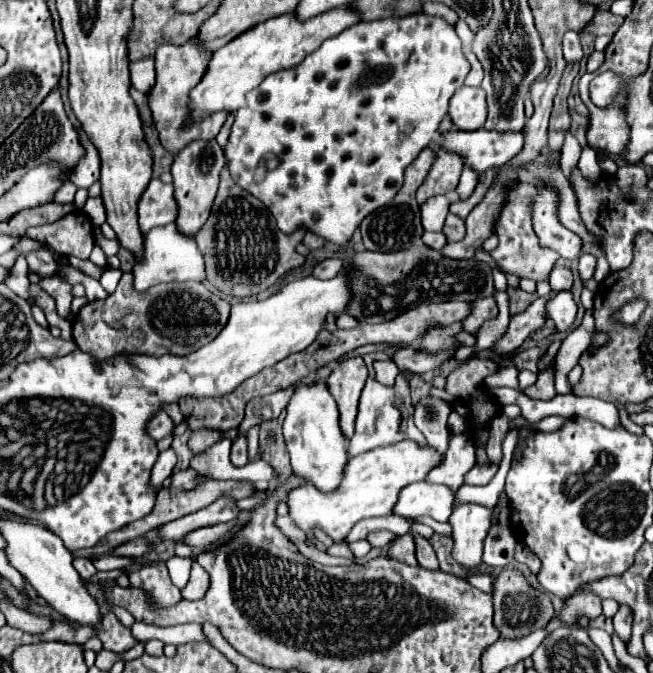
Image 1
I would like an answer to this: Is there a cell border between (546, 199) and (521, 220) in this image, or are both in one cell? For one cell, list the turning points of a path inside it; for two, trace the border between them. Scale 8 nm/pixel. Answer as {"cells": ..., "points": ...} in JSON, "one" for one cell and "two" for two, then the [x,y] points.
{"cells":"two","points":[[536,183],[538,193],[532,202],[533,229],[535,230],[537,237],[540,239],[541,245],[543,247],[556,251],[560,255],[561,261]]}

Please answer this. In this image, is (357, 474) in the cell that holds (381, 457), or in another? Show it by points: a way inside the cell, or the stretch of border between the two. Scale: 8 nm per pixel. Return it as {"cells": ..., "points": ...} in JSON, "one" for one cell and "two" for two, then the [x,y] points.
{"cells":"one","points":[[382,460]]}

